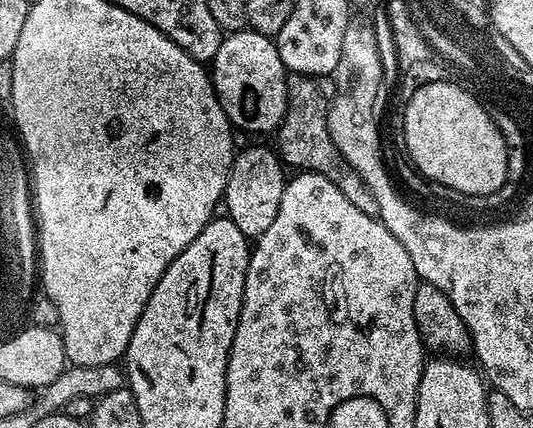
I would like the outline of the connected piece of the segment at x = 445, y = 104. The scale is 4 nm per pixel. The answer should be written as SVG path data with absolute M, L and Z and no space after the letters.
M437 81L422 86L421 122L404 123L407 132L413 134L421 170L449 182L449 186L461 186L461 190L482 190L485 195L503 188L509 176L507 160L510 149L484 107L478 109L468 92L455 81Z

